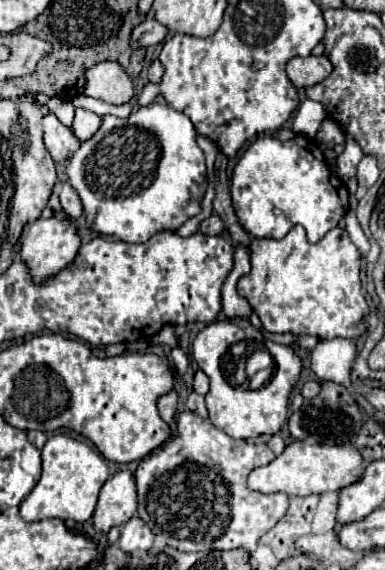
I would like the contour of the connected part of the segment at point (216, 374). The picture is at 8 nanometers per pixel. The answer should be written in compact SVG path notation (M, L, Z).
M235 318L233 322L227 320L213 322L205 326L193 340L193 358L199 364L199 368L209 376L211 382L211 388L205 396L209 420L213 422L215 428L219 428L231 438L245 440L261 434L279 432L279 428L287 420L289 394L301 372L301 360L291 346L267 342L267 350L273 358L275 370L259 390L251 390L249 382L245 380L245 372L239 366L241 362L235 362L237 358L231 354L231 346L237 342L255 342L255 340L261 340L261 334L251 326L249 320L239 320L239 318Z

